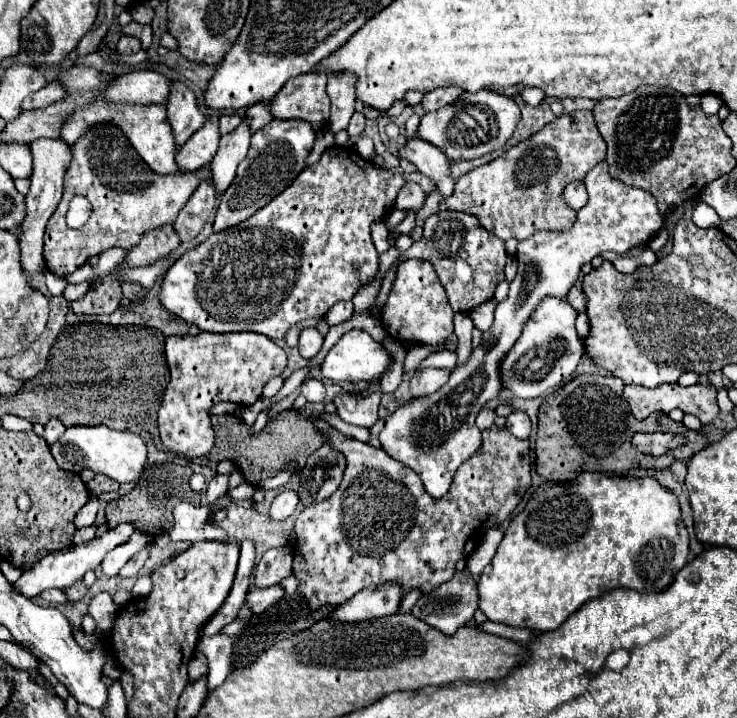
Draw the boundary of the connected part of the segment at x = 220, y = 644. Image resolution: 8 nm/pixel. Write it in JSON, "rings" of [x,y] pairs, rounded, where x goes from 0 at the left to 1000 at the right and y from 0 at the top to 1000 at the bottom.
{"rings":[[[293,883],[293,886],[277,886],[271,889],[271,897],[266,897],[266,905],[271,905],[280,919],[282,919],[282,964],[296,958],[304,944],[312,936],[312,916],[315,916],[315,889],[307,883]]]}

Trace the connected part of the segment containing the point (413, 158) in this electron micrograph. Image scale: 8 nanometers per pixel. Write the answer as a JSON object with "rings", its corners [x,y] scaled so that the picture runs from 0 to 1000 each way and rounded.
{"rings":[[[559,192],[540,206],[540,220],[559,226],[575,245],[581,245],[589,256],[594,256],[594,265],[600,267],[602,276],[608,276],[616,267],[608,220],[592,203],[581,201],[578,195]]]}

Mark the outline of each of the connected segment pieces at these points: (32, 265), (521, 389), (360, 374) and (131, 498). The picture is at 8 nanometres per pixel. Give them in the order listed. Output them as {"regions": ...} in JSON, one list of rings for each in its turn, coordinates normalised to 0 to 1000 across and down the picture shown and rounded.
{"regions":[[[[54,192],[41,201],[43,212],[43,245],[41,245],[41,267],[35,270],[35,304],[27,315],[27,368],[33,373],[33,382],[38,393],[46,382],[57,382],[60,376],[60,359],[57,359],[57,331],[62,320],[62,309],[76,292],[81,276],[84,276],[84,251],[87,251],[87,234],[92,231],[98,212],[95,203],[84,195],[71,192]]],[[[741,415],[727,426],[725,437],[711,454],[708,468],[681,504],[681,532],[684,540],[695,546],[695,552],[700,554],[738,552],[773,529],[790,493],[795,490],[792,476],[784,471],[779,457],[782,437],[784,435],[768,418],[760,415]]],[[[475,460],[469,462],[448,487],[448,493],[440,499],[434,515],[440,526],[448,526],[453,532],[505,532],[521,524],[521,518],[529,513],[532,496],[518,482],[518,476],[507,474],[494,460]]],[[[233,643],[201,649],[179,685],[166,691],[163,696],[149,696],[147,699],[144,730],[149,735],[157,735],[160,730],[174,727],[182,735],[187,735],[190,741],[201,741],[206,747],[225,744],[236,733],[233,710],[242,699],[258,699],[258,702],[266,702],[266,705],[271,702],[271,685],[263,685],[258,680],[258,663],[261,663],[258,649],[244,649],[244,646],[233,646]]]]}

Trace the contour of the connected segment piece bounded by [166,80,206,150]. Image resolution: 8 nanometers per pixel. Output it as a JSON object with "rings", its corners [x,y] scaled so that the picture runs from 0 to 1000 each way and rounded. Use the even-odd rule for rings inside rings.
{"rings":[[[244,111],[231,114],[225,156],[228,156],[228,170],[233,175],[233,187],[239,195],[239,209],[244,209],[255,198],[255,192],[280,170],[277,159],[269,153],[263,128]]]}

